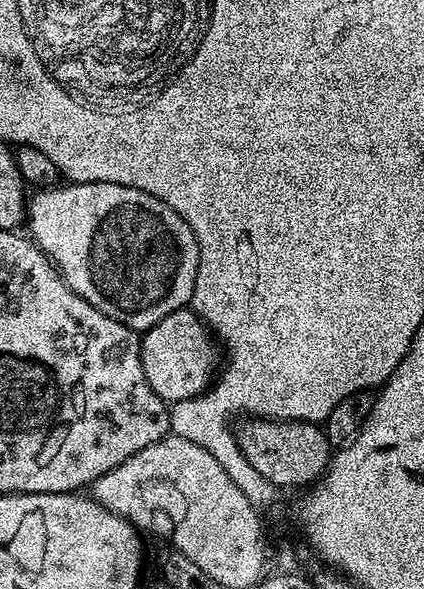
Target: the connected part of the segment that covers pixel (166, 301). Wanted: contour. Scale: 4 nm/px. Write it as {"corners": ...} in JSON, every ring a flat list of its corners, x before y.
{"corners":[[65,182,60,186,42,188,34,191,28,197,27,232,33,243,38,244,49,260,57,265,61,277,67,282,67,286,71,286,71,290,75,290,75,294,79,294,79,298,91,302,91,306,95,306,95,310,103,310,103,314,107,314,107,318,115,318,115,322,123,322,123,326,132,328,138,334,145,333,151,326,163,322,163,318,167,318,167,314,186,307,192,301,195,278,199,270,199,246,195,234,191,230,191,226,187,226,187,222,183,222,183,218,179,218,179,214,175,210,171,210,171,206,159,202,159,198,155,198,143,190,131,186,119,186,115,182,83,182,82,184]]}

